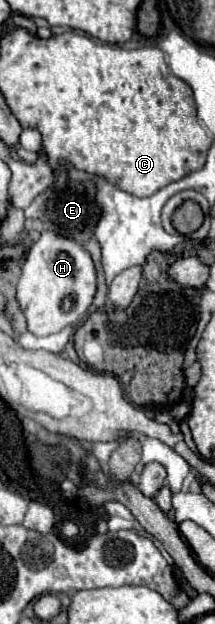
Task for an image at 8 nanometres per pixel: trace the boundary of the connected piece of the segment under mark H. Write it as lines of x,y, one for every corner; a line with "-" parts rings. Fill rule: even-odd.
44,231
28,249
16,293
16,301
28,321
28,331
44,337
72,323
80,323
92,305
94,293
96,271
90,255
76,241
58,237
54,231

